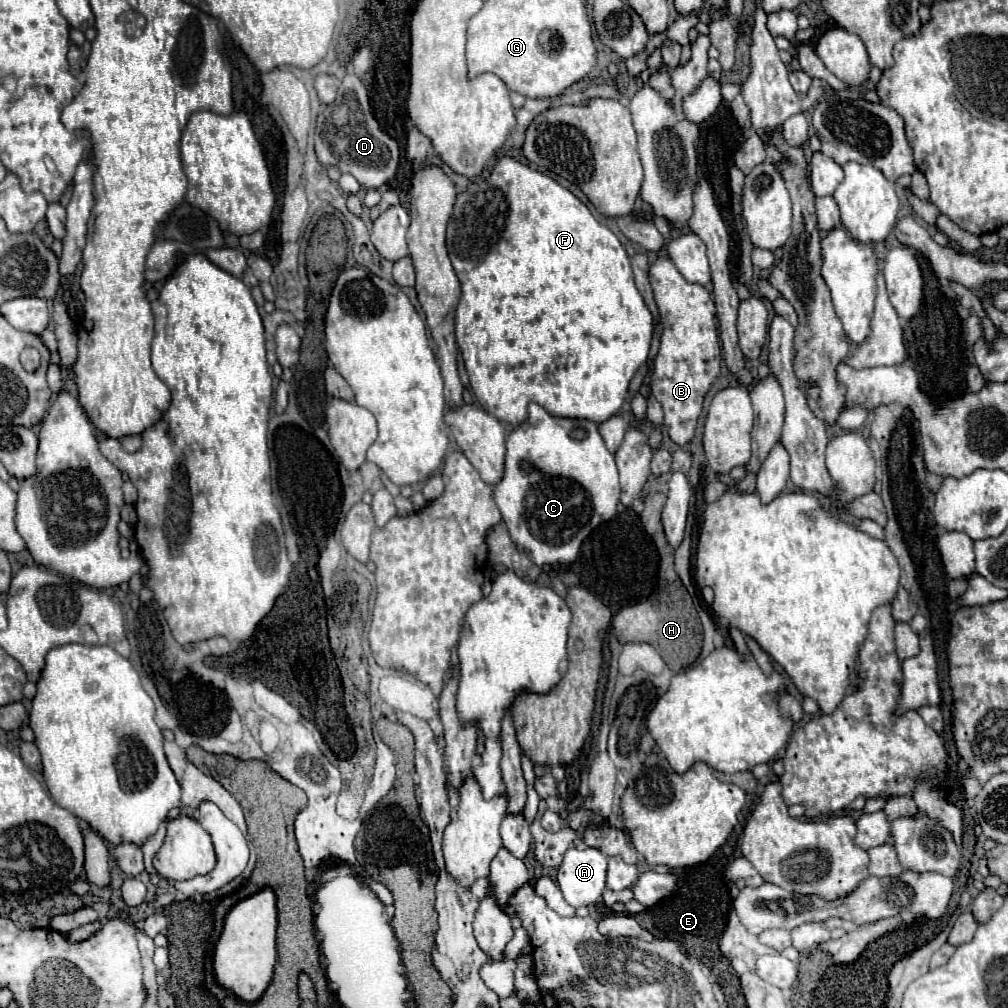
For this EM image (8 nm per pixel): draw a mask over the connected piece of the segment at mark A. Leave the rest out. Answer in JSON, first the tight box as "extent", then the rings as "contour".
{"extent":[557,848,607,908],"contour":[[[569,848],[559,866],[557,884],[565,900],[579,908],[601,902],[605,890],[607,856],[597,848]]]}

